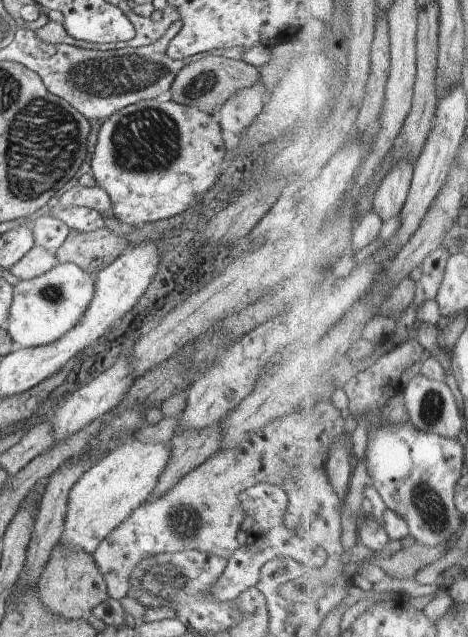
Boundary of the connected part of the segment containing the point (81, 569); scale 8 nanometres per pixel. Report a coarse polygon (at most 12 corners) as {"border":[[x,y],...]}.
{"border":[[59,543],[37,581],[41,603],[89,617],[111,598],[94,556]]}

